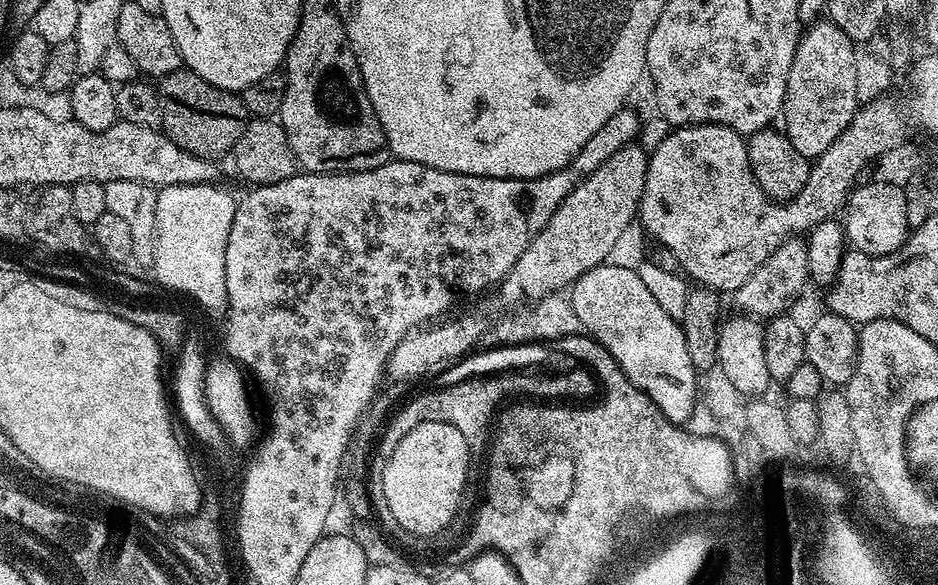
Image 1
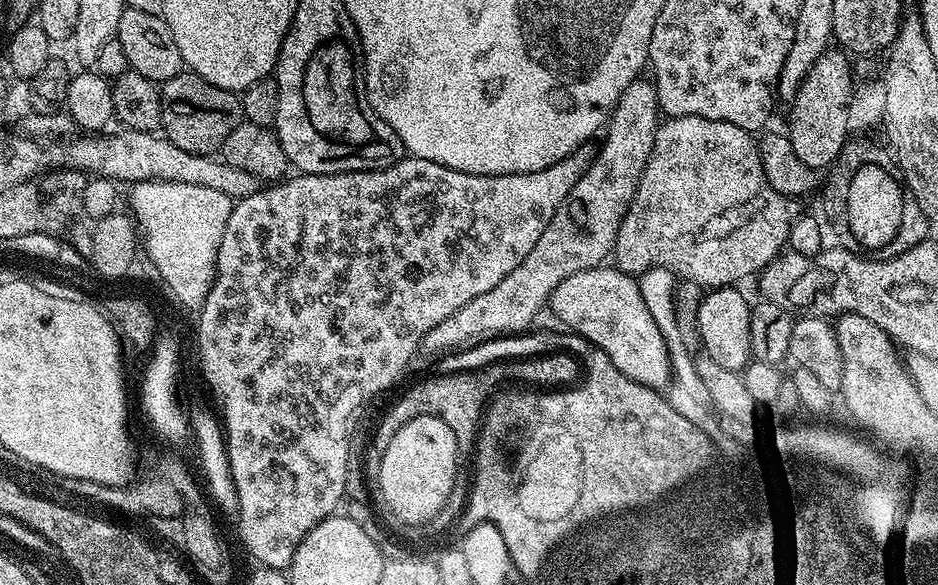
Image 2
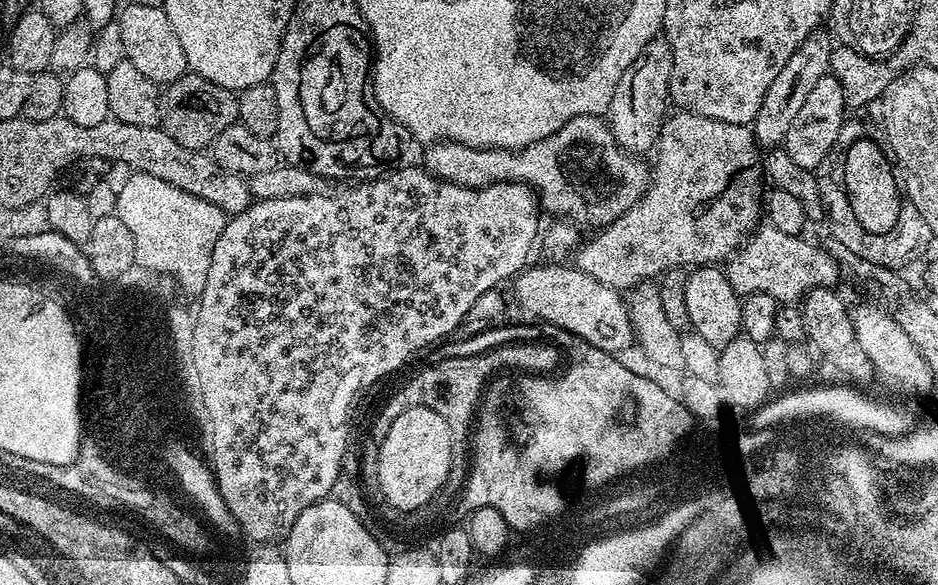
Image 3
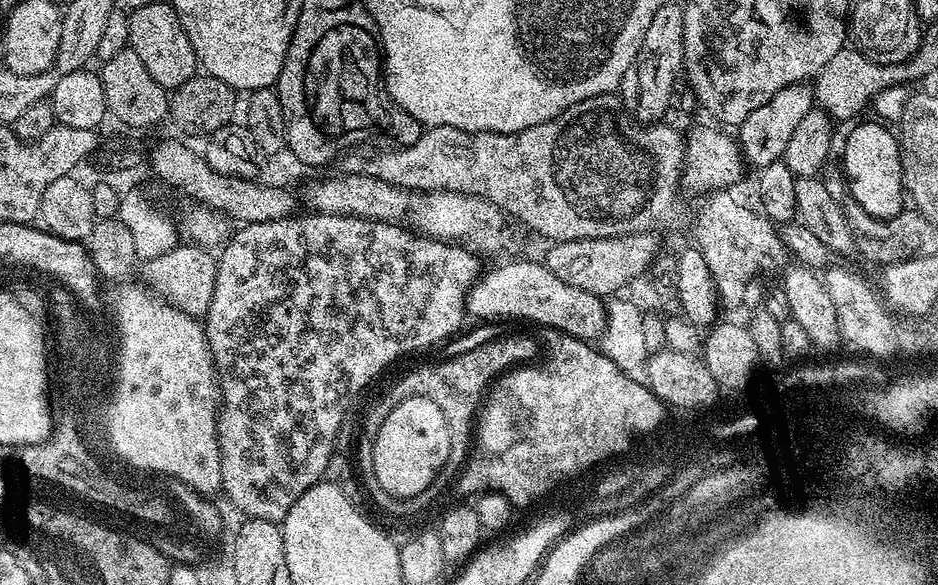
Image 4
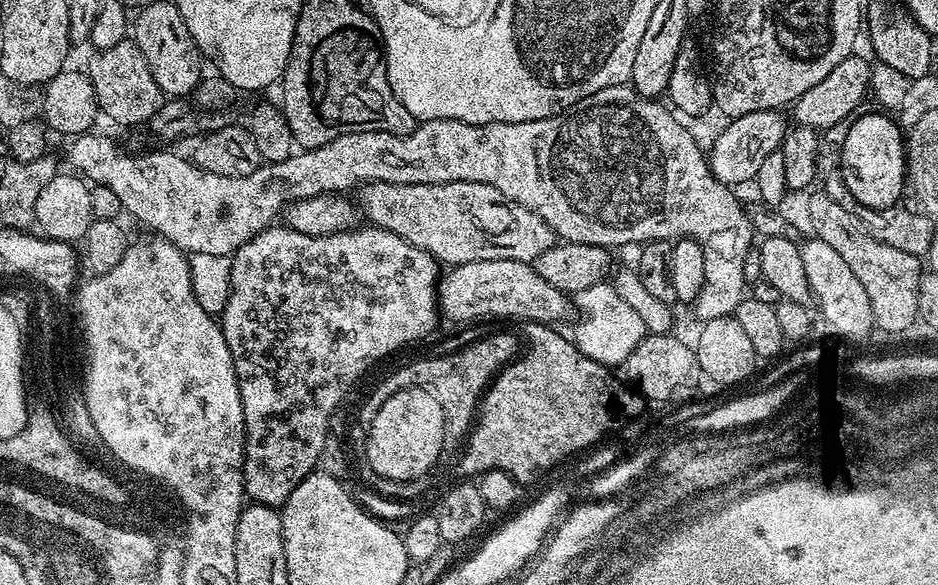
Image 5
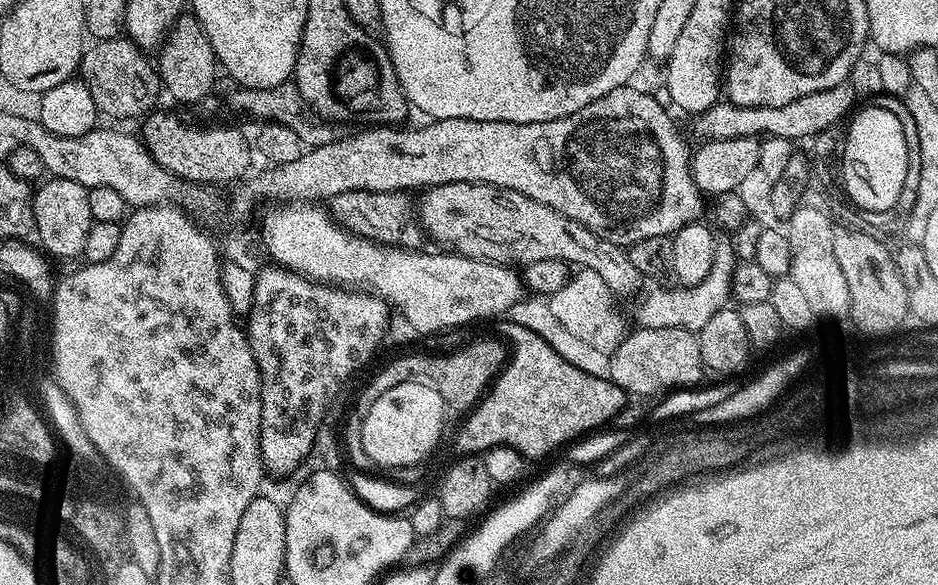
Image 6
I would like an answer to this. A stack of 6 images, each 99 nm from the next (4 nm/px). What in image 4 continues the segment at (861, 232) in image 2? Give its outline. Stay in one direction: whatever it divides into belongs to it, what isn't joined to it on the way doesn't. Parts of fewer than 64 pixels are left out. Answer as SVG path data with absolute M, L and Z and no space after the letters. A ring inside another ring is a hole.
M863 122L851 131L847 139L843 179L854 201L874 218L893 220L899 212L905 211L906 193L904 191L904 171L900 157L900 142L895 131L883 128L880 124ZM905 200L905 204L904 204Z

